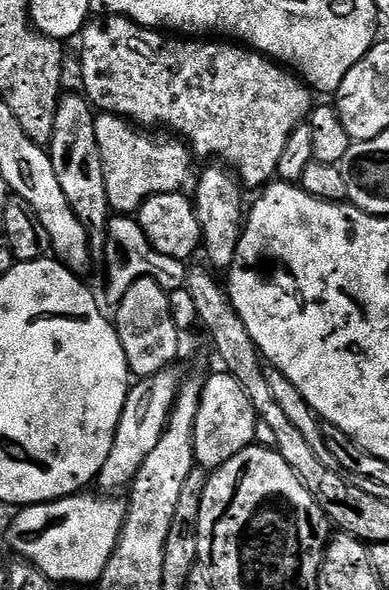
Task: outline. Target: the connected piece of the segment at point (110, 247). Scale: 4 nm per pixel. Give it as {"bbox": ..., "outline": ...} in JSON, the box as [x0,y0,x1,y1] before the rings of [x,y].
{"bbox":[101,215,185,307],"outline":[[[115,215],[107,224],[104,255],[101,266],[107,272],[106,304],[115,307],[129,291],[129,287],[142,277],[151,277],[163,289],[182,289],[185,285],[184,262],[173,259],[169,255],[161,255],[149,243],[147,236],[141,231],[138,220],[131,215]]]}

